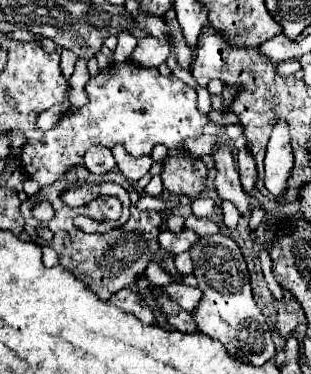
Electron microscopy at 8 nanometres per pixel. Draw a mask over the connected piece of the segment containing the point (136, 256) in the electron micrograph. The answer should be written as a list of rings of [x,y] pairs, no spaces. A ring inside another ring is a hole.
[[[131,189],[131,199],[133,199],[133,211],[131,211],[131,219],[127,221],[127,225],[113,229],[105,235],[101,233],[83,233],[77,227],[69,225],[69,219],[57,219],[49,221],[47,227],[53,231],[53,239],[49,241],[49,247],[53,247],[59,255],[59,263],[69,269],[75,279],[83,281],[87,287],[91,287],[91,291],[101,299],[107,301],[111,297],[111,293],[117,293],[123,287],[133,287],[137,277],[141,273],[145,273],[145,267],[149,265],[149,261],[153,261],[155,253],[159,251],[159,243],[157,243],[157,235],[159,235],[159,227],[161,227],[161,215],[157,211],[145,211],[139,213],[135,211],[135,201],[137,201],[137,193],[135,189]]]

